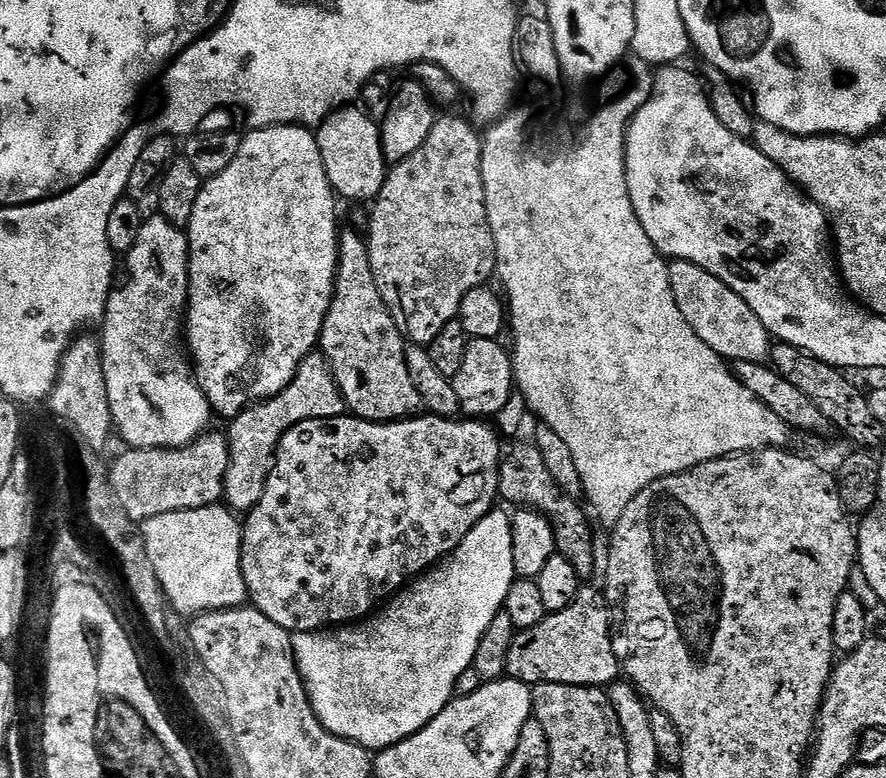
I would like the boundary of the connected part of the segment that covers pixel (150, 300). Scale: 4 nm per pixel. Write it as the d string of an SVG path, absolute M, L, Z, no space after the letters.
M164 214L152 216L140 229L135 229L136 237L132 240L132 249L128 252L128 285L125 288L118 287L109 295L105 306L102 324L104 324L104 340L102 338L102 351L104 358L104 377L106 378L106 390L108 391L108 401L112 411L113 425L128 440L140 446L159 446L159 445L183 445L191 441L195 435L209 427L208 419L214 415L214 409L208 402L207 396L200 389L200 381L194 375L194 365L186 351L185 341L182 339L182 325L186 320L186 299L188 284L188 238L183 227L171 224L169 217Z

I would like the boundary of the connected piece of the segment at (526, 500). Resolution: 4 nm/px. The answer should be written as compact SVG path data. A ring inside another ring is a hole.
M520 440L518 442L510 442L506 446L503 445L499 453L499 459L496 467L496 475L500 482L500 494L508 502L514 504L528 504L531 509L543 513L554 528L554 538L556 542L556 550L559 555L575 568L575 572L579 577L586 578L594 570L594 544L592 542L592 532L588 524L585 512L581 506L575 501L576 498L566 493L564 488L557 482L549 467L546 466L545 458L541 451L538 450L536 444L531 440Z

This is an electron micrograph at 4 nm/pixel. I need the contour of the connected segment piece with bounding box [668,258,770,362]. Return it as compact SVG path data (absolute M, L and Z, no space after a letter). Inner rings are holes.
M673 259L668 264L668 281L674 290L678 310L697 336L721 357L739 362L764 362L770 356L770 333L758 314L726 282L689 260Z

